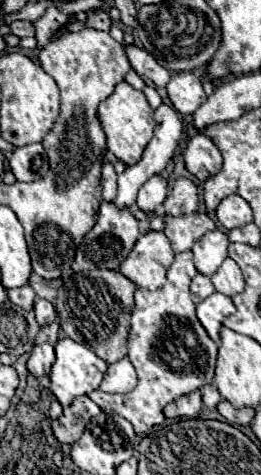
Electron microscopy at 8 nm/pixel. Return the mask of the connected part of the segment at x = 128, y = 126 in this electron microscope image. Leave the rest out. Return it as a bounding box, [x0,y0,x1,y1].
[99,80,155,166]

